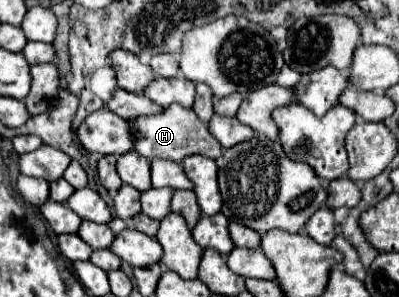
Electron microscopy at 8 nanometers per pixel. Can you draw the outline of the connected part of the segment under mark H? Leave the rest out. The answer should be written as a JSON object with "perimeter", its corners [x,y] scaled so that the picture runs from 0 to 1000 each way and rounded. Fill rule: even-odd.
{"perimeter":[[[426,354],[421,367],[411,367],[411,380],[401,387],[376,387],[376,394],[346,394],[331,407],[336,421],[336,502],[346,515],[356,515],[366,535],[386,535],[386,529],[406,529],[406,535],[426,535],[426,542],[456,542],[471,522],[511,522],[526,535],[546,535],[556,529],[556,495],[546,488],[546,475],[536,475],[536,461],[521,441],[521,421],[511,407],[496,401],[496,387],[481,367],[466,367],[456,354]]]}

